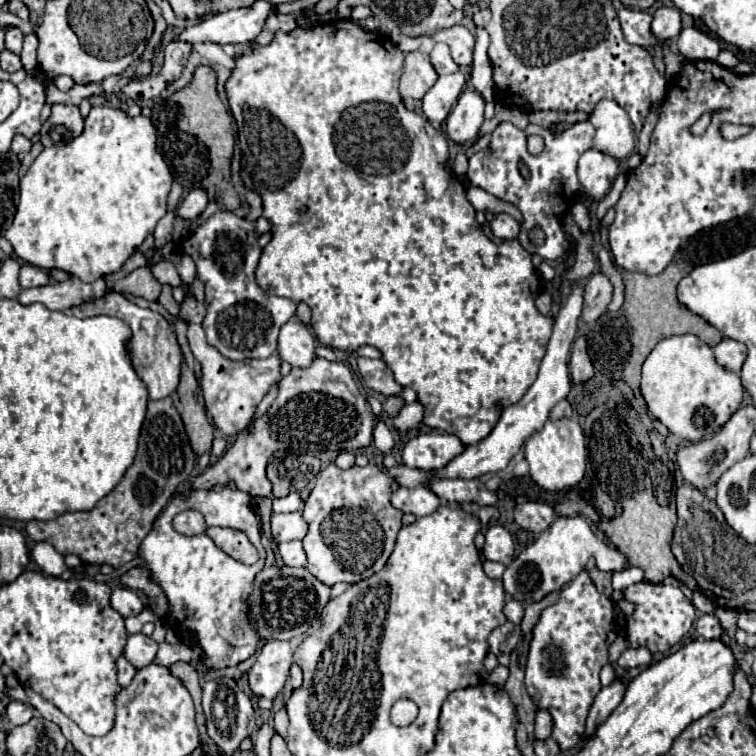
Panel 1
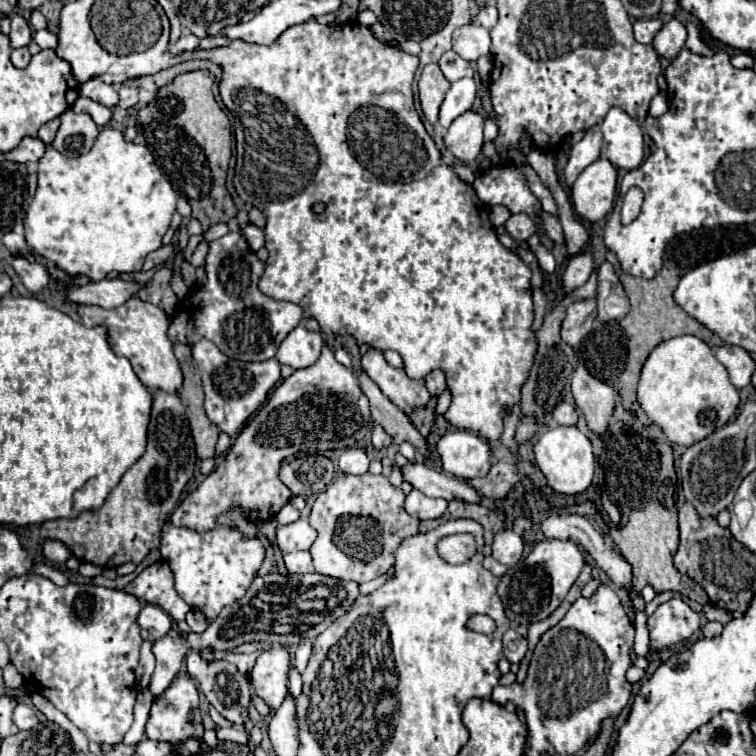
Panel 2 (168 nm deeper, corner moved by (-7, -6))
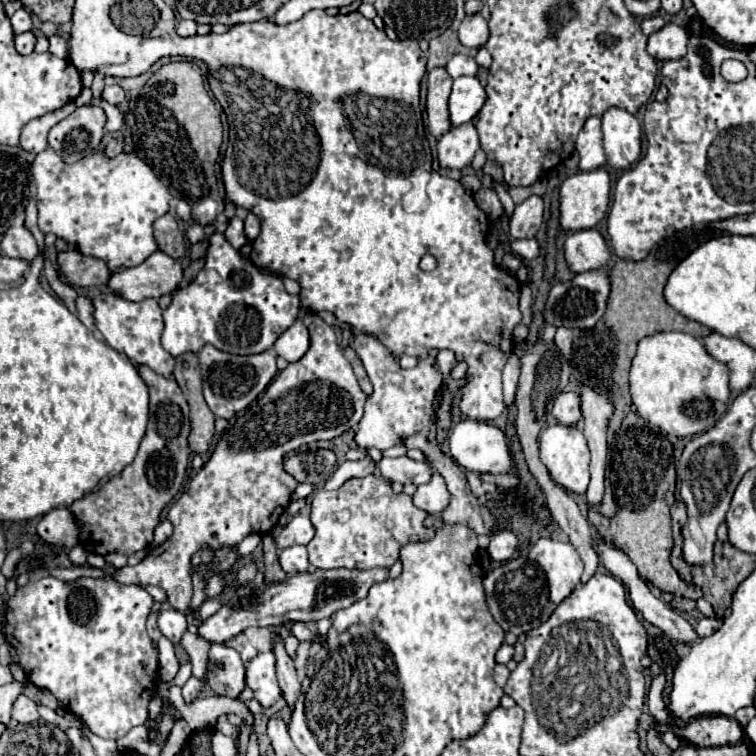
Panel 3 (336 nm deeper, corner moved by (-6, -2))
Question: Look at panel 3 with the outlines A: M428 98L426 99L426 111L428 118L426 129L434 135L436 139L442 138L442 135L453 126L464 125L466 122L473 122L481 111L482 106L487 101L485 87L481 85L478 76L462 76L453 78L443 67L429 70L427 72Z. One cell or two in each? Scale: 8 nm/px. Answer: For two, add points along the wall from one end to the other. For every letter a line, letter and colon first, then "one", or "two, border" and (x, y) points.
A: two, border (453, 78), (448, 95), (449, 120), (452, 126)

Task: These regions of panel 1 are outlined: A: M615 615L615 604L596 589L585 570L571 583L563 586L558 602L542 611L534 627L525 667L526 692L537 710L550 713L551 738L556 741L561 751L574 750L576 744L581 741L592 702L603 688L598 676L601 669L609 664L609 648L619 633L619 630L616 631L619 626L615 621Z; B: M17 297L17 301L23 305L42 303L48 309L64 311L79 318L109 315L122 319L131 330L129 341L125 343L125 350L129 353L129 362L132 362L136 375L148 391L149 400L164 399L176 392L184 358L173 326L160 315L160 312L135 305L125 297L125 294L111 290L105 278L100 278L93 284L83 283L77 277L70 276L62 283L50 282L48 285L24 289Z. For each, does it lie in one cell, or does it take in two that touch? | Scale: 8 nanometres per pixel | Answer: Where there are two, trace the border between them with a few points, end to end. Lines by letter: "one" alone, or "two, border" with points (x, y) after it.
A: one
B: two, border (110, 289), (98, 298), (72, 306), (66, 311)

